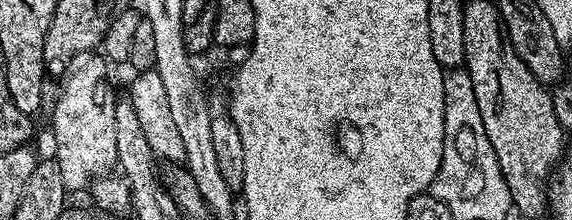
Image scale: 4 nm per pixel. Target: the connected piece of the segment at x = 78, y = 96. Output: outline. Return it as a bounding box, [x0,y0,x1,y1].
[51,55,118,193]

